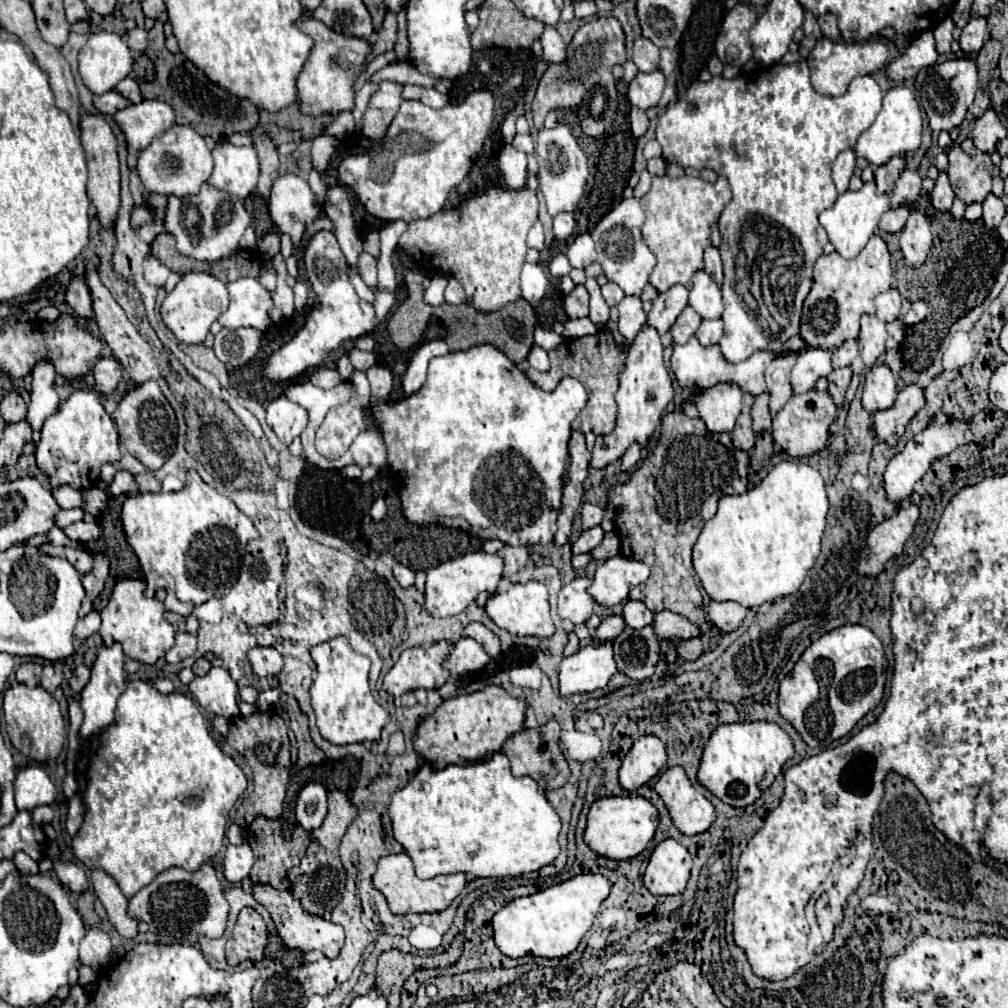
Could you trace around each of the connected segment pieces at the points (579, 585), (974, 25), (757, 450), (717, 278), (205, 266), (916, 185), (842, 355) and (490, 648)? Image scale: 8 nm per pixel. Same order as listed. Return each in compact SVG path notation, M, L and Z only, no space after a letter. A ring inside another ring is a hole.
M575 577L571 583L563 585L559 593L559 617L571 623L585 623L593 615L593 599L587 593L591 585L589 577Z
M973 17L961 33L959 45L965 53L979 53L979 49L985 45L985 41L989 39L989 29L987 29L987 21L983 17Z
M769 431L759 433L757 435L757 441L755 441L755 447L749 453L749 457L751 457L751 469L753 471L759 471L761 467L769 465L773 453L775 453L775 445L773 445L771 433Z
M715 247L705 249L705 273L711 275L711 279L721 285L723 283L723 263L719 257L719 251Z
M171 233L157 235L157 239L151 243L151 255L179 275L185 275L191 271L211 271L213 269L213 263L203 263L203 261L195 261L191 257L183 257L177 251L175 239L171 237Z
M905 169L897 181L897 187L893 189L891 207L913 203L921 193L921 183L923 183L923 177L919 175L919 171Z
M847 339L839 349L835 349L831 353L831 359L833 359L833 367L847 367L851 365L859 355L859 341L857 339Z
M469 623L469 625L465 627L465 631L463 631L463 637L475 639L475 641L485 649L485 653L487 653L489 657L497 657L499 651L501 651L499 637L497 637L493 631L489 631L485 625L481 625L481 623Z

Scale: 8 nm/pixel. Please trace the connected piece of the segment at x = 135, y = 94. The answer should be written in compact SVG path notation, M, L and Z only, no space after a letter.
M131 77L123 79L123 81L115 87L115 91L119 91L119 93L121 93L123 97L127 97L131 103L141 103L141 101L143 101L137 81L135 81L135 79L131 79Z

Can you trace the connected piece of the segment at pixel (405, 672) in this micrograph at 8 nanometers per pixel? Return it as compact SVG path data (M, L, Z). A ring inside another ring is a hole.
M439 641L429 647L405 649L393 669L385 675L383 689L395 697L415 689L437 689L449 679L443 661L449 655L451 643Z

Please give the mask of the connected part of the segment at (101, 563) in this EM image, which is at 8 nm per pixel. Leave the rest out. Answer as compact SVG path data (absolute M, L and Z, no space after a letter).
M97 553L95 557L95 565L93 569L83 577L83 587L87 591L87 597L79 609L79 617L85 617L91 609L93 609L93 601L99 597L99 593L103 591L103 585L105 585L105 579L109 575L109 559L107 555L103 553Z

